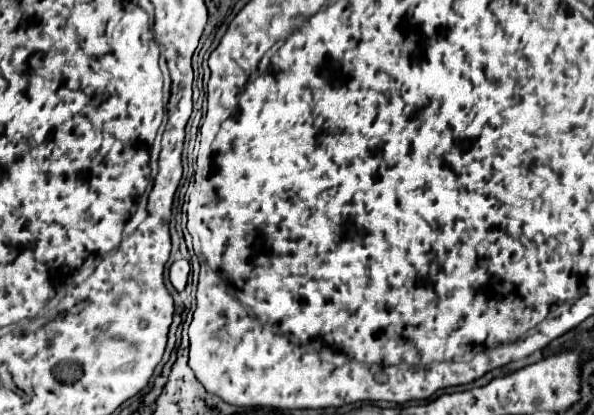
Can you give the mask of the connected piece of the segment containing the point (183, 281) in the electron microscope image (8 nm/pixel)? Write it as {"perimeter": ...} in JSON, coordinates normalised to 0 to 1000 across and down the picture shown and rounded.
{"perimeter":[[[301,624],[301,629],[295,629],[291,639],[288,639],[288,682],[291,682],[291,692],[305,706],[308,696],[311,696],[311,687],[315,687],[315,667],[318,667],[318,653],[322,653],[322,639],[318,639],[318,629],[315,624]]]}

